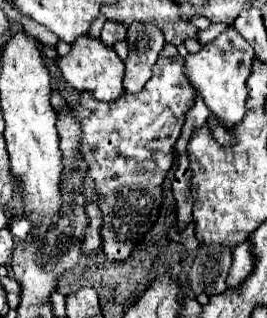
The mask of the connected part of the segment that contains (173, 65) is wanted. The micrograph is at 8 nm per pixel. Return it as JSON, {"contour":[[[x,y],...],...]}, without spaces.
{"contour":[[[171,44],[159,52],[153,76],[141,92],[125,92],[111,102],[99,102],[81,92],[77,100],[67,102],[67,110],[81,124],[79,150],[87,162],[83,194],[87,194],[87,204],[97,202],[103,214],[101,248],[109,262],[129,258],[157,222],[163,204],[163,180],[173,166],[175,142],[191,104],[195,104],[195,90],[183,74],[183,56]]]}

